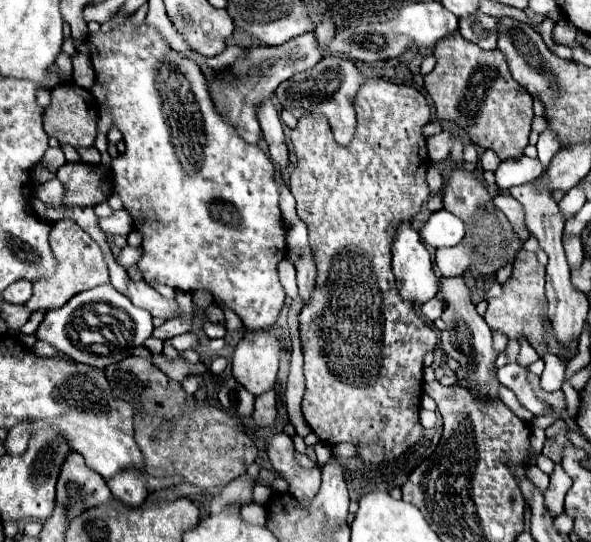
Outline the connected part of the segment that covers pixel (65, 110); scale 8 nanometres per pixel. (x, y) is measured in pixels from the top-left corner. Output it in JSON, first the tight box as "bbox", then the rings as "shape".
{"bbox":[44,83,100,147],"shape":[[[60,83],[52,89],[52,103],[44,113],[44,131],[48,137],[56,137],[60,145],[72,145],[72,147],[92,147],[96,133],[98,133],[98,113],[100,107],[94,99],[94,95],[78,87],[76,83]]]}

